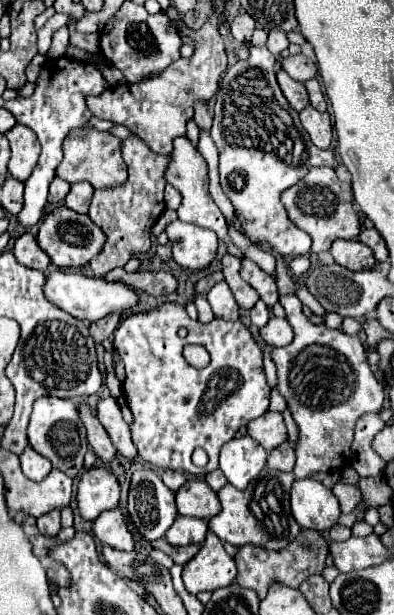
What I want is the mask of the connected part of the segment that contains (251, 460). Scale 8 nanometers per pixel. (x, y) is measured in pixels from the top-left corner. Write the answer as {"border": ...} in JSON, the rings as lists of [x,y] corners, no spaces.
{"border":[[[241,436],[229,440],[221,448],[219,464],[227,480],[235,488],[245,488],[265,466],[267,450],[261,448],[251,436]]]}

